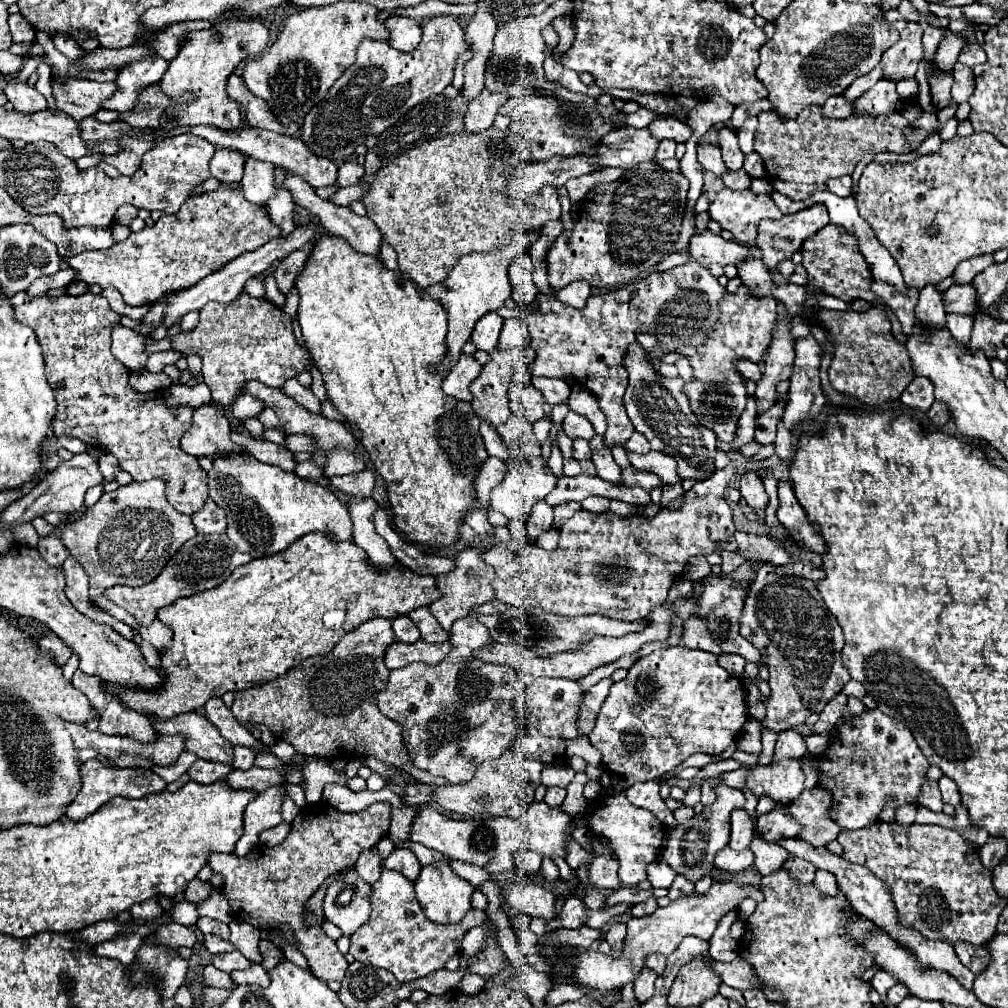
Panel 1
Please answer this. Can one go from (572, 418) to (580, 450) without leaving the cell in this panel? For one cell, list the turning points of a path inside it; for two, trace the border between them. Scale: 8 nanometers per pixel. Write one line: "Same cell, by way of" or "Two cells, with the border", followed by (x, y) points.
Two cells, with the border (573, 440), (579, 438), (586, 439), (587, 441), (589, 441)

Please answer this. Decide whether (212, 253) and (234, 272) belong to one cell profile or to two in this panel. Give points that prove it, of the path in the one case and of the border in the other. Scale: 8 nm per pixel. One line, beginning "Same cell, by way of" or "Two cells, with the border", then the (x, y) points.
Two cells, with the border (191, 287), (207, 275), (220, 271), (225, 265), (233, 262), (242, 254), (257, 250), (263, 245)

